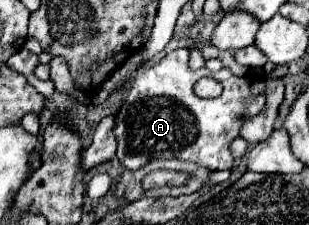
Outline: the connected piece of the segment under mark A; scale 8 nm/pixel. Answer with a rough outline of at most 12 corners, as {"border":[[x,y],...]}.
{"border":[[169,51],[131,81],[115,115],[117,159],[233,167],[229,143],[265,105],[263,81]]}

